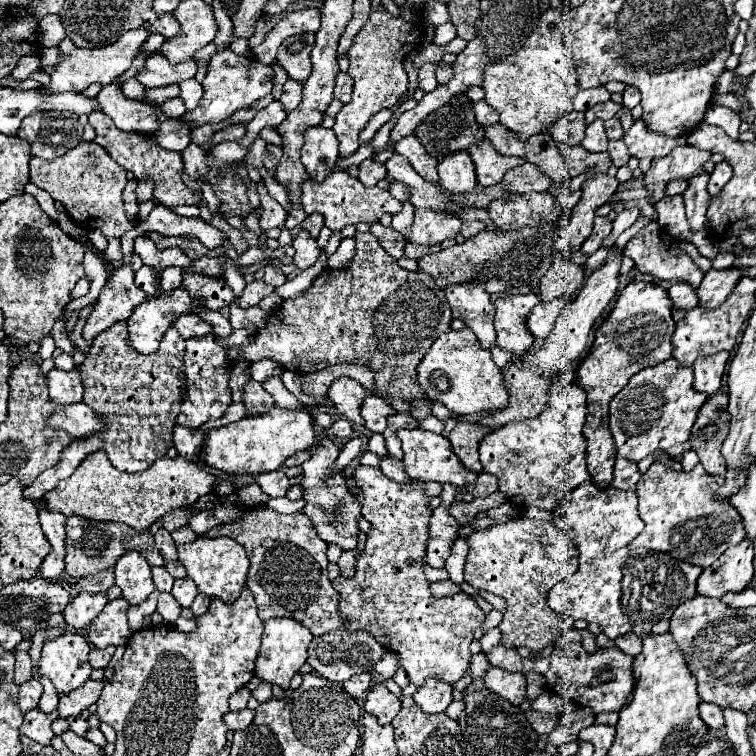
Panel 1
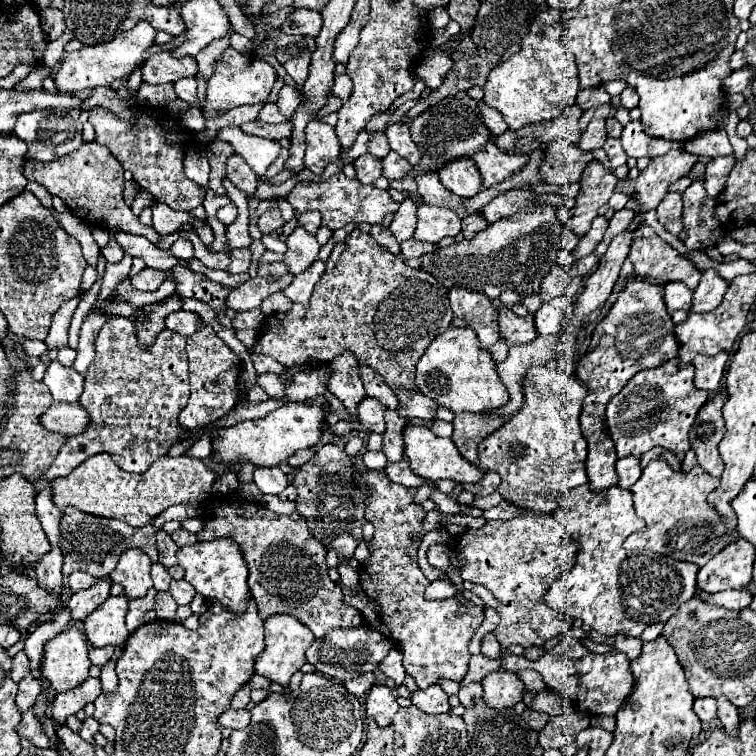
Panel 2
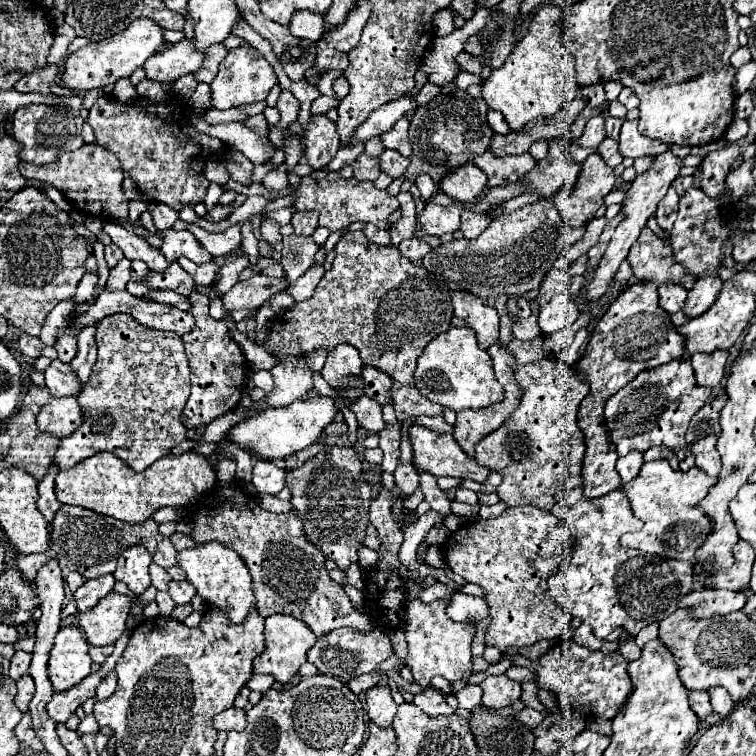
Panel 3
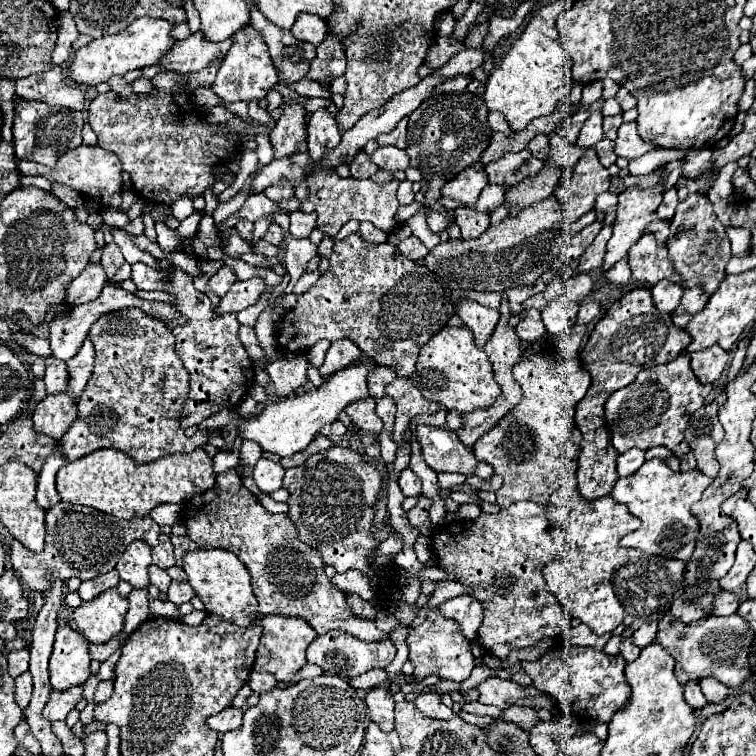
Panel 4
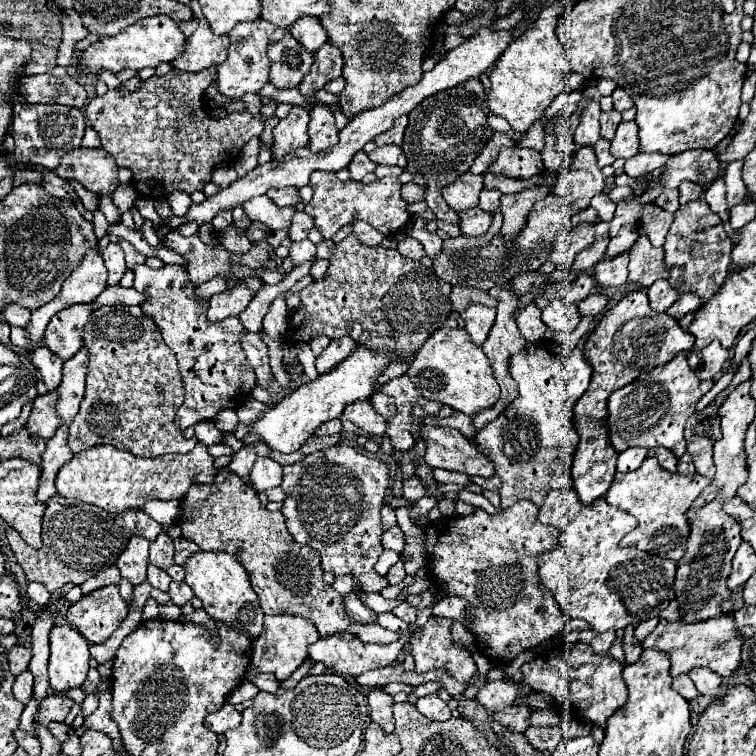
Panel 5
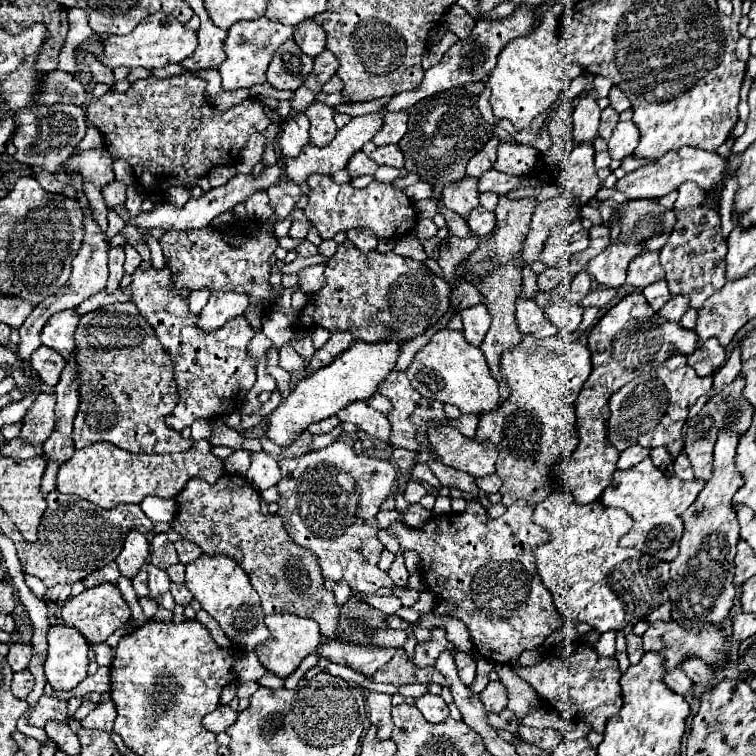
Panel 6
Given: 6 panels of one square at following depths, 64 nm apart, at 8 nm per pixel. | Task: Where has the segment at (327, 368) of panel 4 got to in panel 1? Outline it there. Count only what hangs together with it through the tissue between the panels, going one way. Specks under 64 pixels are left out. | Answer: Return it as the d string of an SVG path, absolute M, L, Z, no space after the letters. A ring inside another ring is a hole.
M338 378L328 390L328 398L336 406L336 410L354 424L362 424L360 404L366 396L368 392L362 388L362 384L358 384L352 378Z

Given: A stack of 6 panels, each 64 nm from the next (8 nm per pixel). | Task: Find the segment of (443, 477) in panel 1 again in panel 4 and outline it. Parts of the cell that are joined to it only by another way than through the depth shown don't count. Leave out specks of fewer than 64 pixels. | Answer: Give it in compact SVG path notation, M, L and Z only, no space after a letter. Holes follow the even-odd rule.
M416 426L416 436L422 446L424 460L434 472L476 474L480 478L490 478L494 474L492 466L476 460L474 452L458 440L454 430Z

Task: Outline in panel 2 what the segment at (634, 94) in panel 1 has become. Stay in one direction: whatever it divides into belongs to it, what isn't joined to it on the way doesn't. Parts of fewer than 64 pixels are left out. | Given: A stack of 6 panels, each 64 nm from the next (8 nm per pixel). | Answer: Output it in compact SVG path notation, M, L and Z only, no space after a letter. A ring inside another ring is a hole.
M632 86L624 88L624 92L620 94L620 100L622 100L622 106L628 108L628 110L634 108L634 106L638 106L638 94L636 94L636 90Z

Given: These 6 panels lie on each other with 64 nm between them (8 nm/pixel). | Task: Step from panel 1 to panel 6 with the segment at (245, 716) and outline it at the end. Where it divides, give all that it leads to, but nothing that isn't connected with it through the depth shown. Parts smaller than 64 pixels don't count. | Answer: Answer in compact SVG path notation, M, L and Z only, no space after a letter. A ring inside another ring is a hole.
M220 704L214 712L210 712L210 714L206 714L202 718L202 726L206 730L218 734L218 732L224 732L230 724L234 724L236 722L236 716L238 716L238 712L234 712L230 706Z

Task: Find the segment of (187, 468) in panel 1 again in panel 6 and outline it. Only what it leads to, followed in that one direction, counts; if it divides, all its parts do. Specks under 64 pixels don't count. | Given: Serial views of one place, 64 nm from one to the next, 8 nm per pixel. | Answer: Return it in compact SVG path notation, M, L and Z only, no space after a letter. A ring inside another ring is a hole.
M208 440L194 442L186 452L164 456L132 454L110 442L94 442L90 446L78 448L74 456L60 466L58 490L90 500L100 508L114 508L116 504L140 504L144 496L174 498L192 476L198 476L208 484L216 484L224 472L224 462L212 454Z

